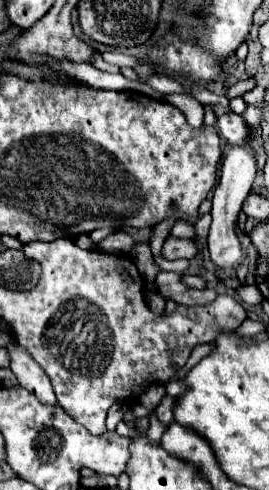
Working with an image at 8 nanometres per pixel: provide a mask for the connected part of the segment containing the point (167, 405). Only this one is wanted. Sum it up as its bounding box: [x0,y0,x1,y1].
[155,396,175,426]

